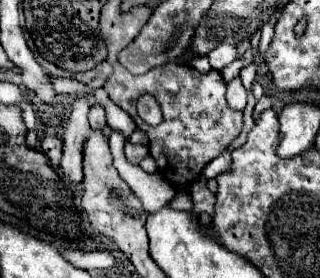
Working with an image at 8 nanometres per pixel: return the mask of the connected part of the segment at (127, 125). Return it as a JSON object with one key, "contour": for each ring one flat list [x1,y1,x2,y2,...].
{"contour":[[95,89,93,95,95,95,95,101,101,103,101,105,105,107,109,127,111,127,111,129,117,129,117,131,125,133,125,137,129,137,129,135,133,133,133,129,135,129,133,119,131,119,131,117,129,117,121,107,117,107,117,105,107,97,105,89]]}

